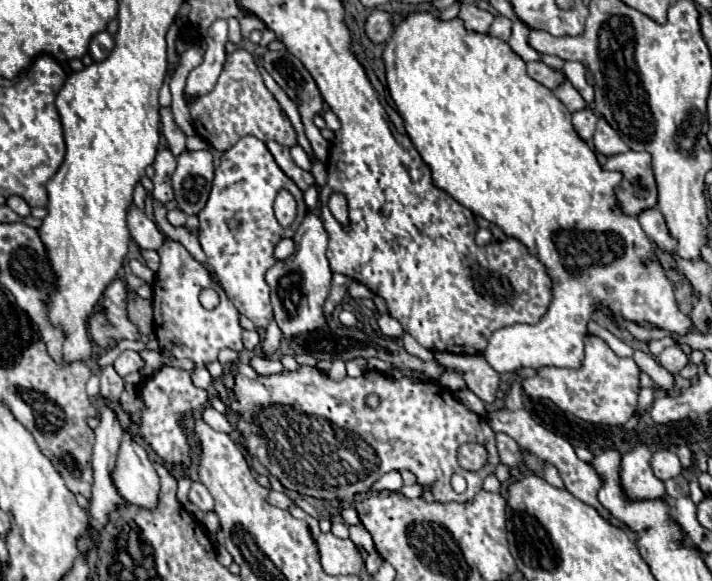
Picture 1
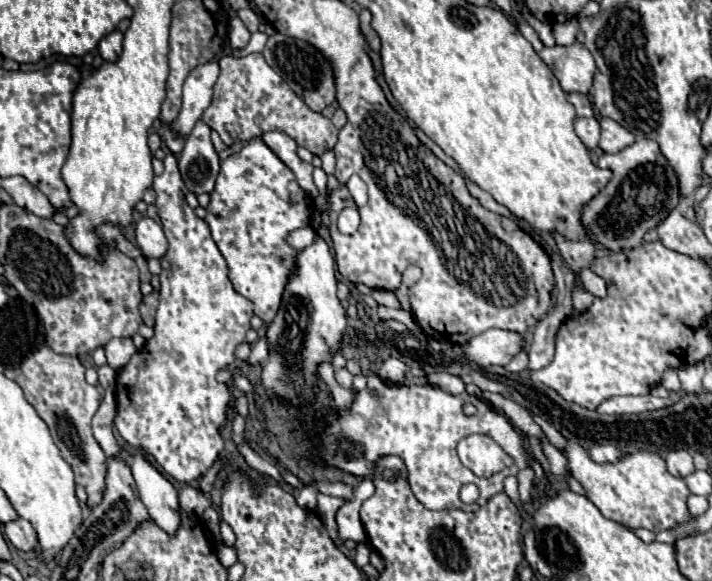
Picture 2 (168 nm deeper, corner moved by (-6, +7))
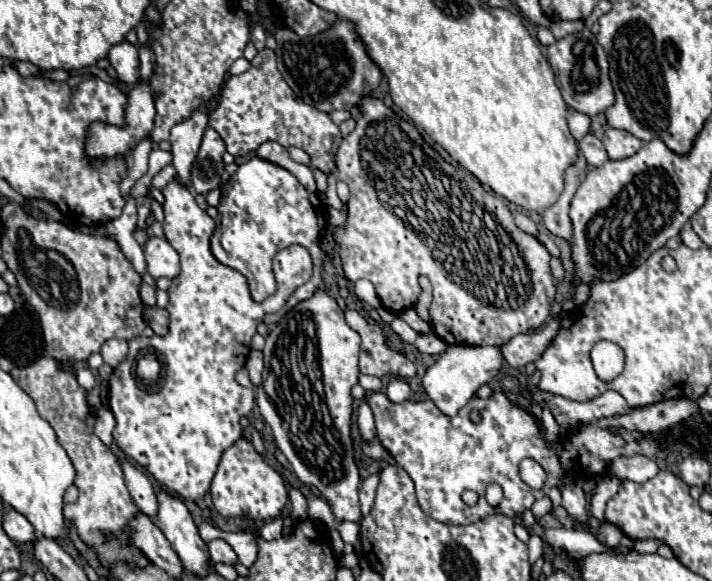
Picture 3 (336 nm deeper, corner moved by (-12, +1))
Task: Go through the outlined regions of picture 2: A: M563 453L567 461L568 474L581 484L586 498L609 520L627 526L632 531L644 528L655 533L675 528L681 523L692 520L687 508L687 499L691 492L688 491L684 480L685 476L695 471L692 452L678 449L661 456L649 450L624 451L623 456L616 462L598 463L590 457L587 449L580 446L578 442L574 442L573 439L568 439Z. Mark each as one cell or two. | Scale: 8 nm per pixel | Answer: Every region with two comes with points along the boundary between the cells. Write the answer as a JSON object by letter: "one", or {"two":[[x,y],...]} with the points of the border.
{"A":{"two":[[664,456],[666,468],[672,474],[683,478]]}}

